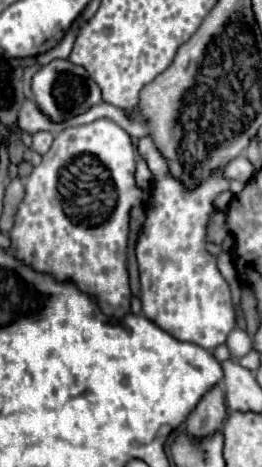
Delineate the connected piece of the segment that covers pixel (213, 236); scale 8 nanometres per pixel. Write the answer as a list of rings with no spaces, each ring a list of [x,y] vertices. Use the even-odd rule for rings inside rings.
[[[215,210],[213,214],[211,214],[211,220],[209,220],[209,224],[207,224],[207,240],[209,242],[213,242],[213,244],[221,244],[223,240],[225,240],[225,236],[227,236],[227,232],[225,232],[225,228],[223,228],[223,216],[221,216],[223,212],[219,212],[219,210]]]

